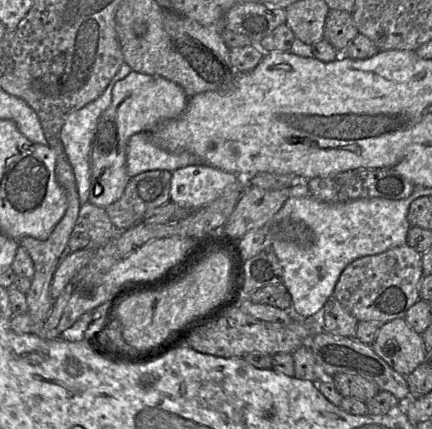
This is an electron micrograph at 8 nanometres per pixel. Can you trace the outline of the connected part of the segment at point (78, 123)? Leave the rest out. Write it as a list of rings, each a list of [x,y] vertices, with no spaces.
[[[125,62],[121,65],[119,71],[111,79],[109,85],[94,101],[88,103],[78,111],[72,113],[65,121],[61,129],[61,139],[64,145],[66,155],[72,166],[74,176],[76,179],[77,192],[79,195],[79,201],[81,205],[84,205],[89,201],[90,190],[90,167],[91,167],[91,146],[94,139],[95,131],[97,128],[98,119],[101,114],[110,106],[112,101],[112,91],[115,84],[124,79],[130,74],[132,69]]]

